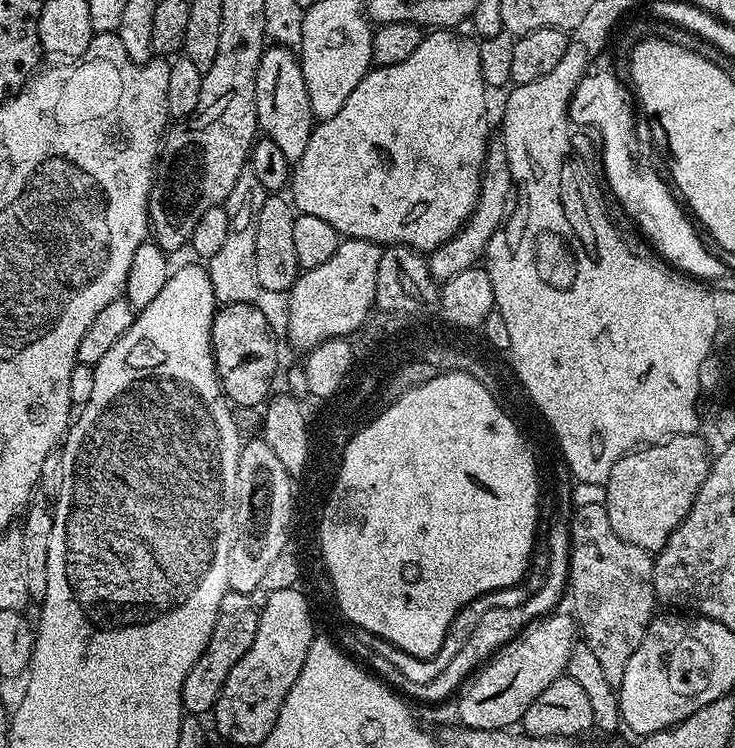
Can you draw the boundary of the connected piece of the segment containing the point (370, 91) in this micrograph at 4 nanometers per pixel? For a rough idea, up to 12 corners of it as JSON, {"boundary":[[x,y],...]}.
{"boundary":[[432,30],[319,121],[291,203],[431,254],[476,208],[480,46]]}

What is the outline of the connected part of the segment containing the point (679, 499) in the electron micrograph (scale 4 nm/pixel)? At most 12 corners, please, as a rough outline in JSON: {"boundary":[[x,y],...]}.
{"boundary":[[699,435],[627,452],[610,470],[614,534],[658,553],[708,477]]}

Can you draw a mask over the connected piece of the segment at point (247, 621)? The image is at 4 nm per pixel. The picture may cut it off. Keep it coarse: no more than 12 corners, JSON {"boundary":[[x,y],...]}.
{"boundary":[[246,592],[222,598],[214,634],[182,682],[187,715],[216,707],[258,634]]}

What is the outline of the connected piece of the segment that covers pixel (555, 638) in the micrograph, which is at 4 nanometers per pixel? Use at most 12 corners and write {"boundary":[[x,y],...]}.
{"boundary":[[535,617],[455,697],[474,730],[519,725],[568,671],[578,624]]}

